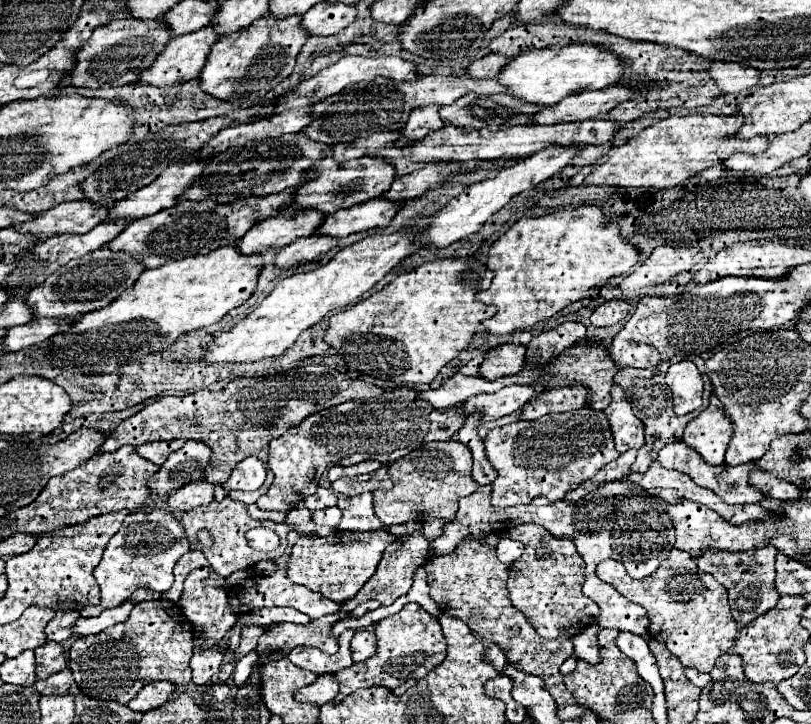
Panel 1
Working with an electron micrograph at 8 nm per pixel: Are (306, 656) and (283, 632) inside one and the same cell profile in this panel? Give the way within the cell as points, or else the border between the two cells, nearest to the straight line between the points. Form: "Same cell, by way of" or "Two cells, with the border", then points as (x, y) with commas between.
Two cells, with the border (288, 658), (292, 649), (299, 646), (315, 647), (327, 654), (337, 653), (339, 649), (337, 638)

